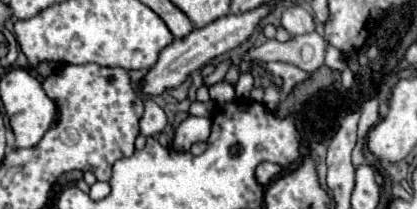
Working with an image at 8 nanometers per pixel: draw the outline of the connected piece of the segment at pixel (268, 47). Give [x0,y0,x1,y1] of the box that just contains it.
[243,32,325,72]

